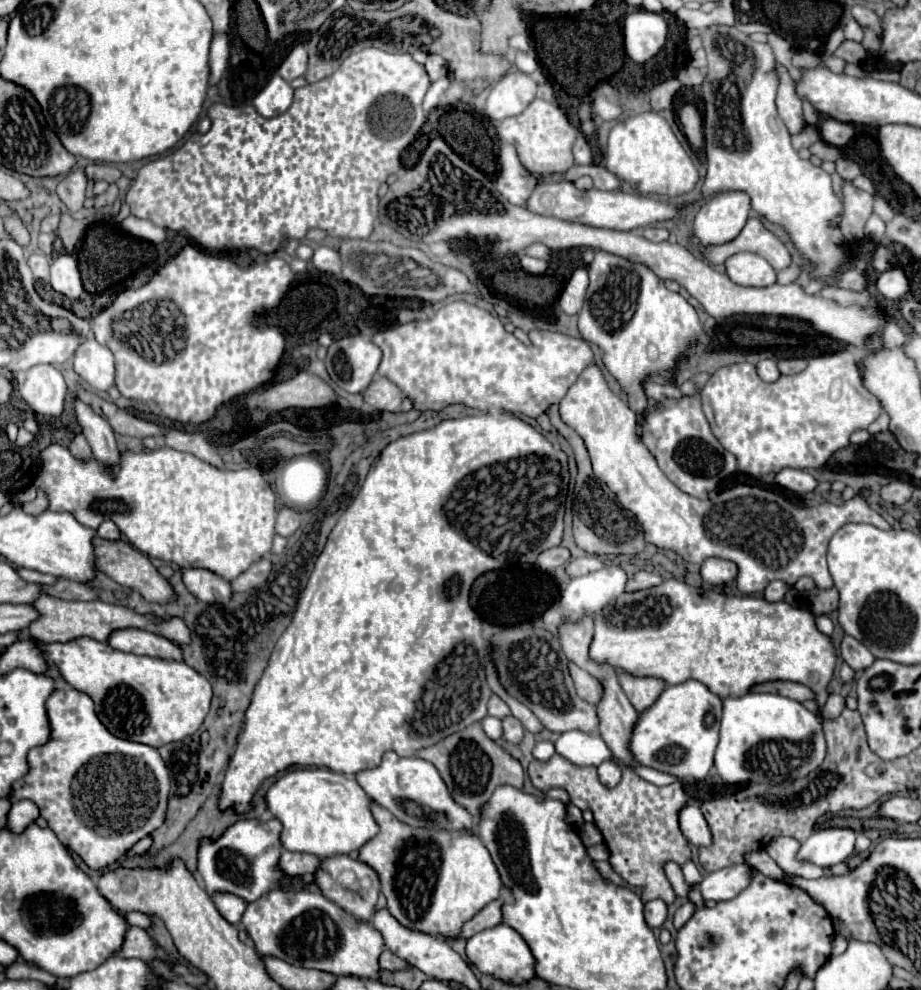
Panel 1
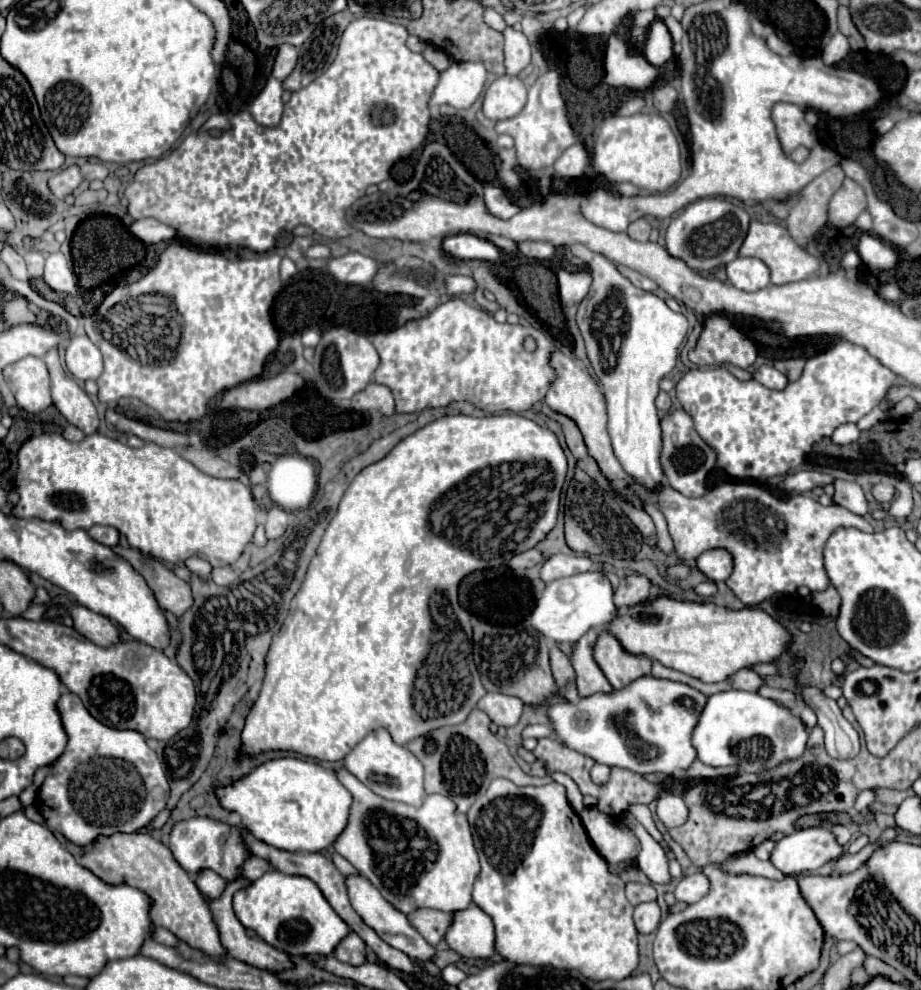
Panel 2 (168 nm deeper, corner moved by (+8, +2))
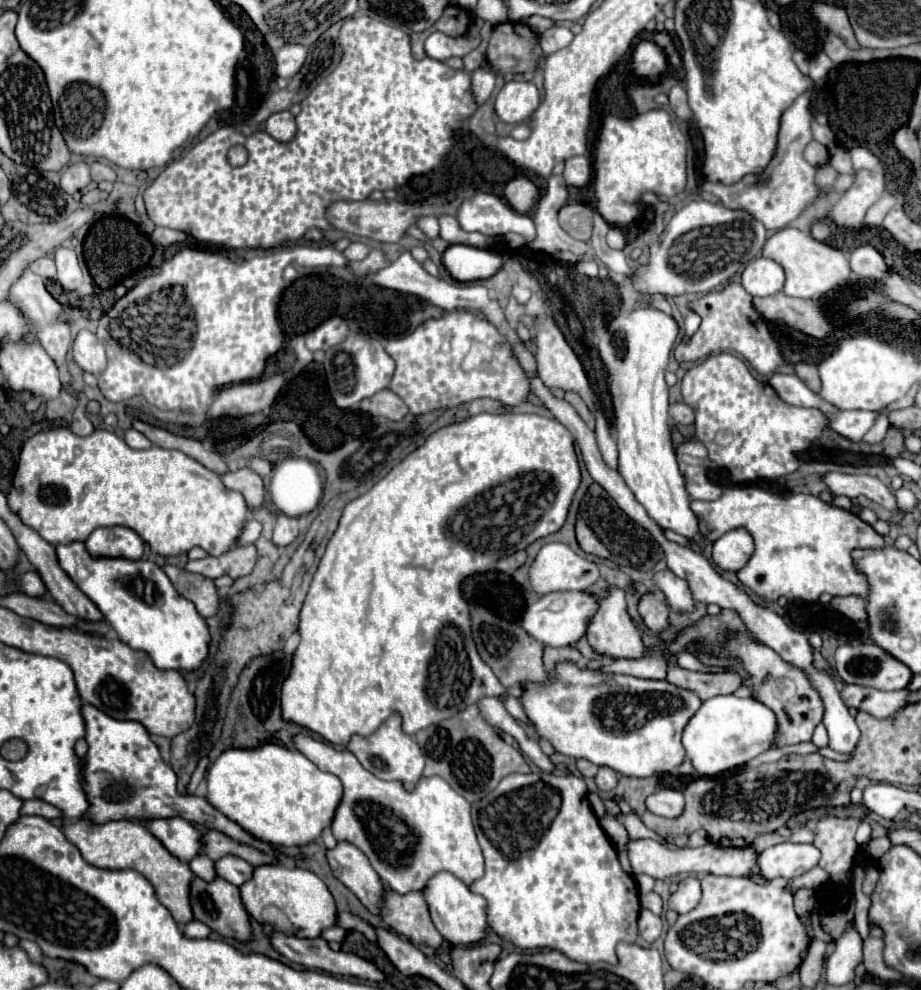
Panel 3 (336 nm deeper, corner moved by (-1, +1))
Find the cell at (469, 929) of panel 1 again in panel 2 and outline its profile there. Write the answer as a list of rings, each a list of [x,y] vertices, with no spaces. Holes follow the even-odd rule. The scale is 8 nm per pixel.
[[[416,910],[414,914],[408,916],[412,926],[416,930],[420,930],[420,934],[432,944],[436,946],[440,940],[444,940],[452,920],[454,920],[454,914],[450,912],[440,912],[440,910]]]

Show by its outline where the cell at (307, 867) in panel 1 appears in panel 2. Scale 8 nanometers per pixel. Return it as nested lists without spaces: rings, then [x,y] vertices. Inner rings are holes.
[[[250,856],[242,868],[242,876],[250,878],[250,880],[258,880],[258,876],[262,876],[262,872],[268,872],[270,864],[266,864],[266,860],[258,860],[258,856]]]

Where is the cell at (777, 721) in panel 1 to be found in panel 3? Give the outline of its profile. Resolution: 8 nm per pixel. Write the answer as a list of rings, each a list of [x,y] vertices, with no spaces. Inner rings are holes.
[[[719,695],[701,703],[699,711],[683,729],[683,747],[693,763],[693,769],[703,777],[713,777],[727,769],[745,765],[753,757],[771,749],[771,741],[777,729],[777,719],[771,709],[763,703],[747,697]]]

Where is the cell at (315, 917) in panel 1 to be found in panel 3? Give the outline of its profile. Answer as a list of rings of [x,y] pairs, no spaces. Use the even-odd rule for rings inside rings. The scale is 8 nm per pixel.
[[[267,863],[253,869],[249,881],[241,887],[241,899],[247,913],[263,923],[269,923],[275,931],[295,937],[319,937],[327,927],[333,927],[337,921],[337,907],[327,889],[327,885],[309,869],[287,867],[281,863]]]

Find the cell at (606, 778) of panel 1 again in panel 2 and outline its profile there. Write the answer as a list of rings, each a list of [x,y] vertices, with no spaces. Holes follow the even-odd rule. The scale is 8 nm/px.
[[[594,764],[594,768],[592,768],[592,782],[606,784],[608,776],[610,776],[610,766],[606,766],[606,764]]]

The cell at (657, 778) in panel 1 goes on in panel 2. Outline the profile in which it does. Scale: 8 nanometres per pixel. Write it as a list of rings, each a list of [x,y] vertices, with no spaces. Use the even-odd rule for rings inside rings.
[[[534,724],[534,726],[526,726],[526,730],[522,732],[524,738],[546,738],[546,736],[554,736],[554,730],[550,726],[540,726],[540,724]]]

